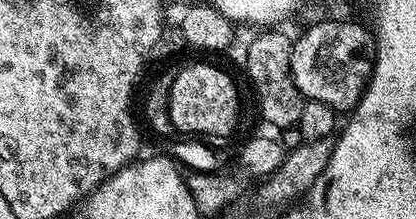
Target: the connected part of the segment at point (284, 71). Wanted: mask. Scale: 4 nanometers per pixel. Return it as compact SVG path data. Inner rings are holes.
M261 31L249 43L245 51L245 71L257 90L257 103L261 106L261 115L273 127L296 128L303 117L303 105L307 101L293 83L291 73L291 53L293 39L281 31Z

